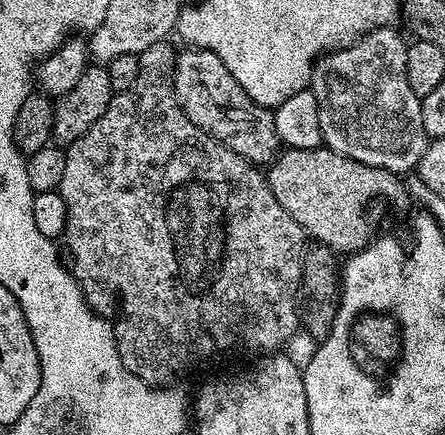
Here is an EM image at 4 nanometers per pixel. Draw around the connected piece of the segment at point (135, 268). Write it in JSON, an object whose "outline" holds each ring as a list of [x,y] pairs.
{"outline":[[[157,41],[151,47],[144,49],[139,56],[141,59],[139,63],[139,79],[135,79],[135,83],[127,91],[114,93],[107,111],[103,111],[103,115],[97,122],[82,137],[75,139],[65,149],[65,166],[63,167],[63,179],[59,190],[63,203],[67,203],[67,223],[65,224],[63,242],[65,241],[66,247],[69,248],[68,268],[77,281],[78,287],[81,288],[85,301],[93,308],[94,313],[98,313],[99,316],[104,317],[106,321],[112,324],[113,337],[117,341],[119,359],[123,359],[123,367],[127,371],[131,371],[131,375],[143,379],[151,386],[169,387],[174,384],[173,380],[184,369],[191,368],[196,361],[201,361],[204,357],[211,356],[212,353],[225,353],[228,349],[250,349],[253,353],[261,352],[261,355],[272,355],[284,350],[286,343],[290,341],[293,334],[298,332],[299,329],[298,293],[300,291],[301,263],[307,248],[307,234],[301,230],[299,223],[295,223],[295,219],[291,219],[291,215],[287,215],[287,211],[283,211],[283,206],[279,203],[279,199],[275,199],[275,195],[271,191],[266,174],[258,166],[254,165],[252,161],[243,159],[237,153],[233,153],[226,145],[218,145],[212,137],[208,137],[201,130],[193,128],[191,119],[187,119],[187,115],[177,104],[177,96],[173,93],[173,68],[177,62],[175,49],[172,49],[169,43],[165,41]]]}

